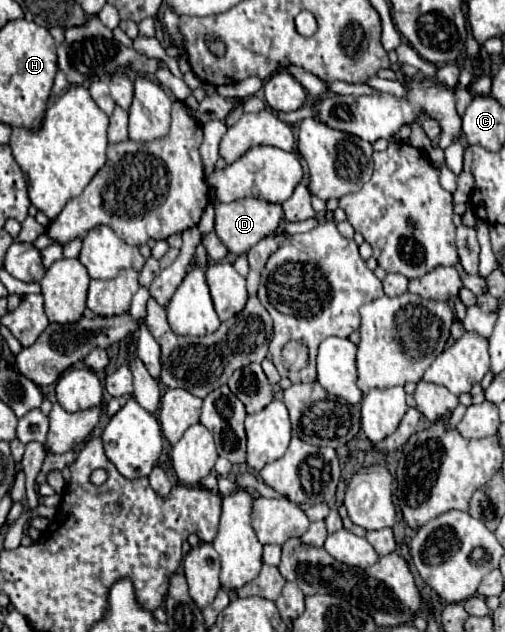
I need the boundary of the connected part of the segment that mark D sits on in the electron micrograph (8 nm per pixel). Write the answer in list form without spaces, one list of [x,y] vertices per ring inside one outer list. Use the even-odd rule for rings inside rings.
[[[241,198],[235,202],[221,202],[217,206],[215,216],[215,234],[227,244],[233,256],[247,252],[259,240],[263,240],[269,232],[273,232],[283,218],[283,208],[279,204],[271,204],[261,198]]]

